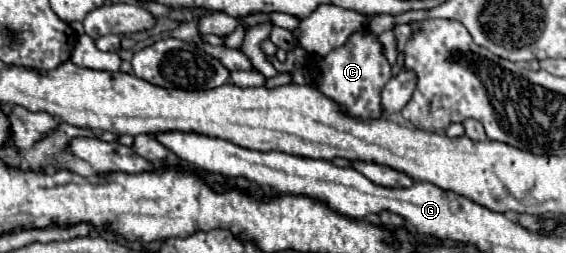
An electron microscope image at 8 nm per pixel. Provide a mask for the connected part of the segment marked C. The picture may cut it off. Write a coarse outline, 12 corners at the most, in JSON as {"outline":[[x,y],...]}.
{"outline":[[355,32],[313,84],[347,114],[379,118],[391,66]]}

